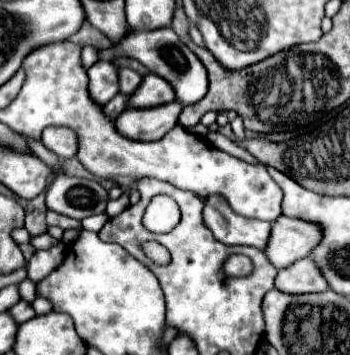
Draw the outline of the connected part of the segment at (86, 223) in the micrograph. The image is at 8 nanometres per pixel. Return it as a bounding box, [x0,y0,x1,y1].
[82,214,108,232]

